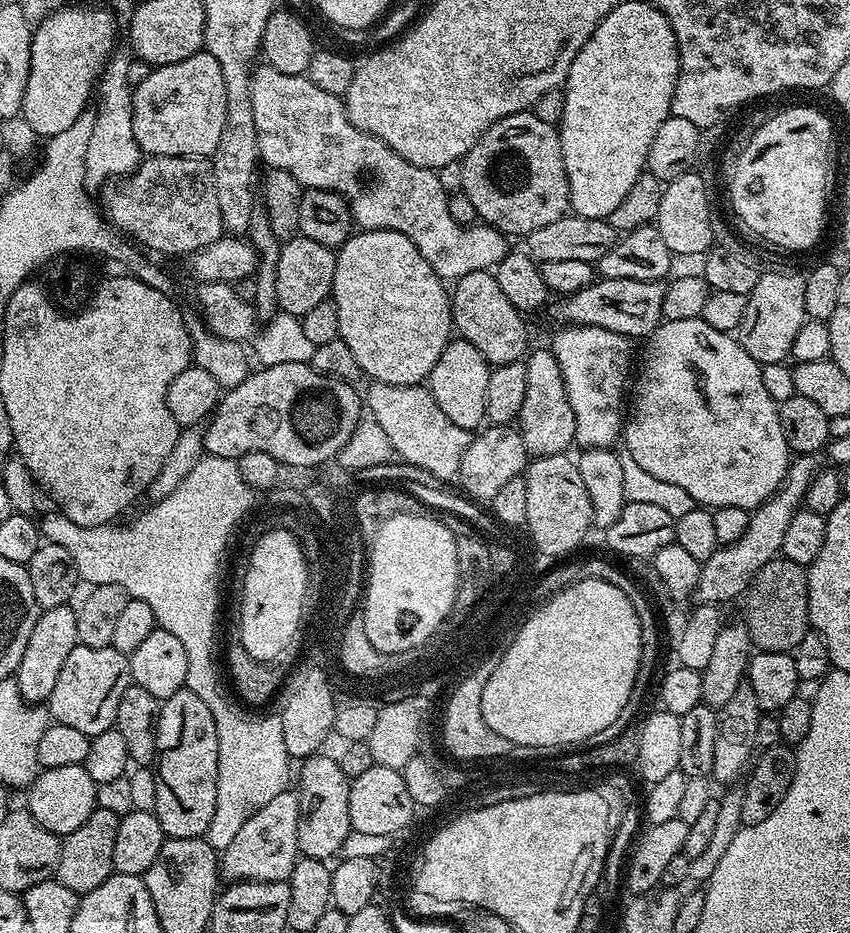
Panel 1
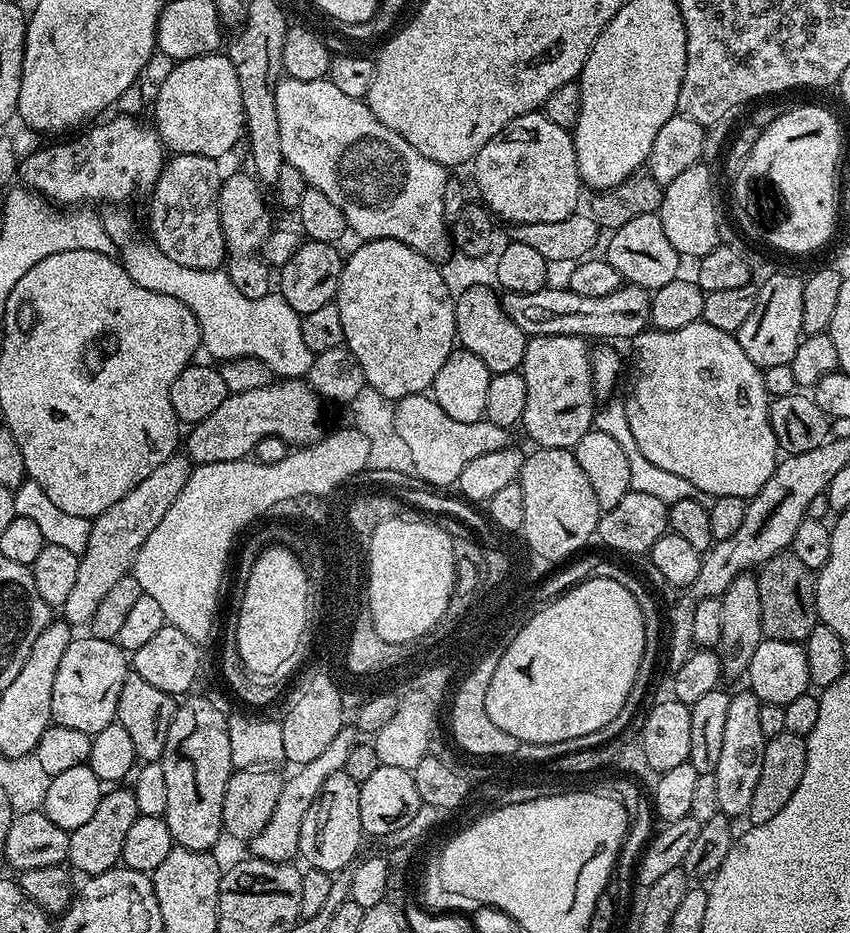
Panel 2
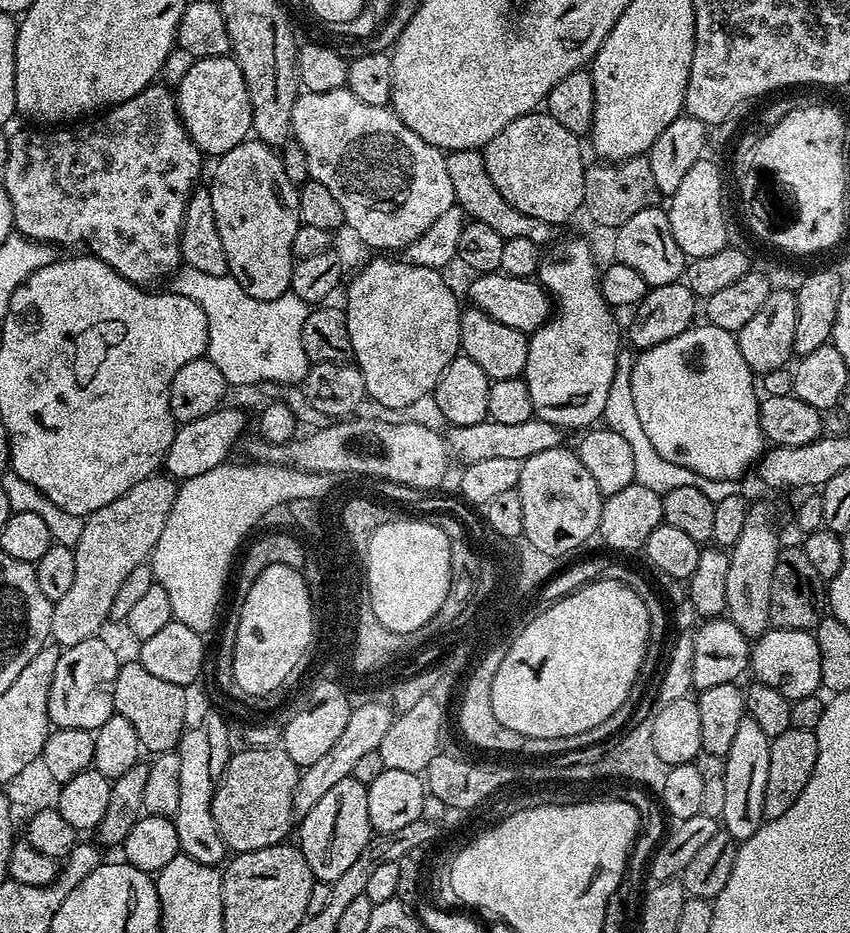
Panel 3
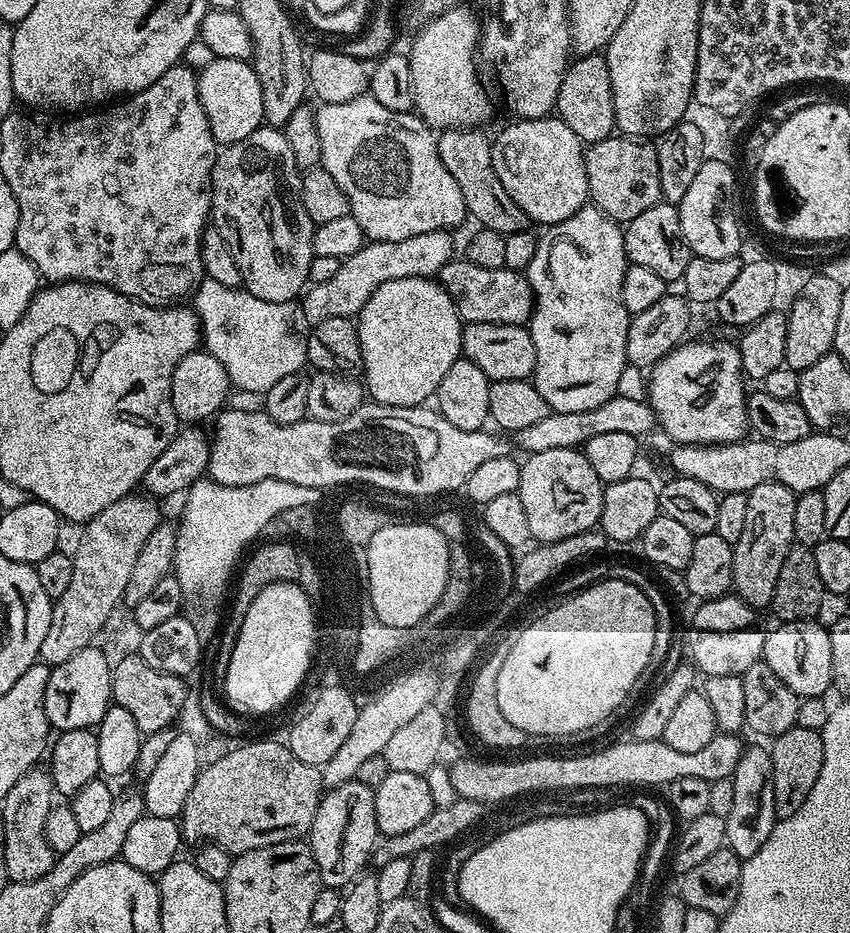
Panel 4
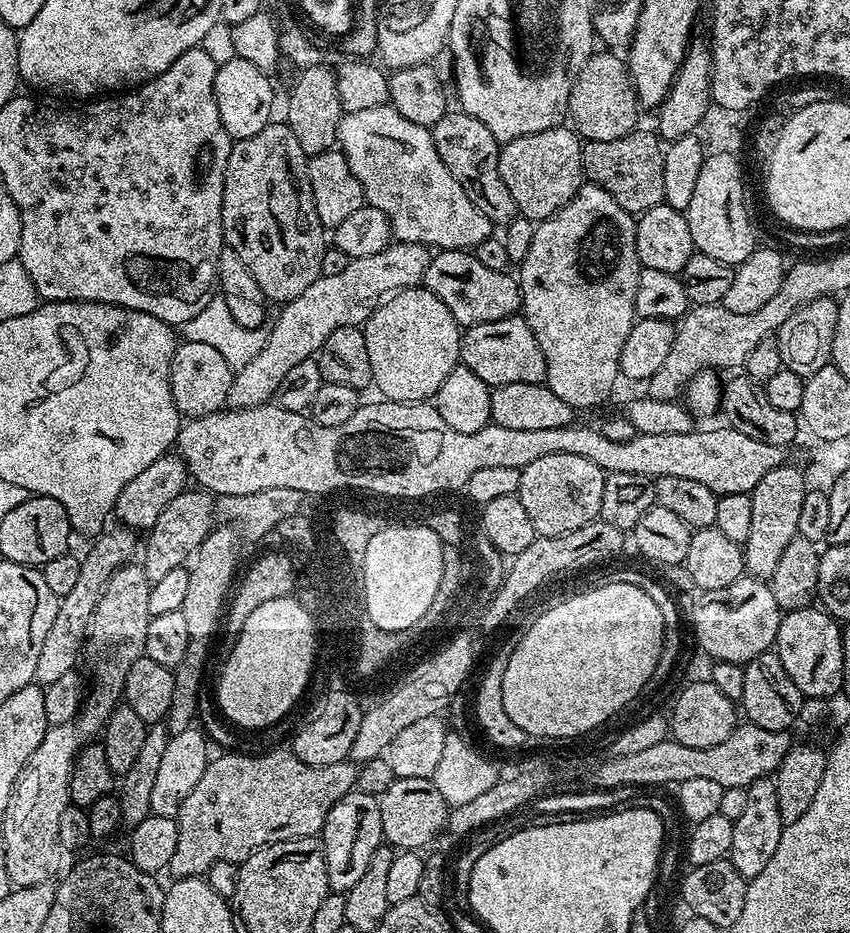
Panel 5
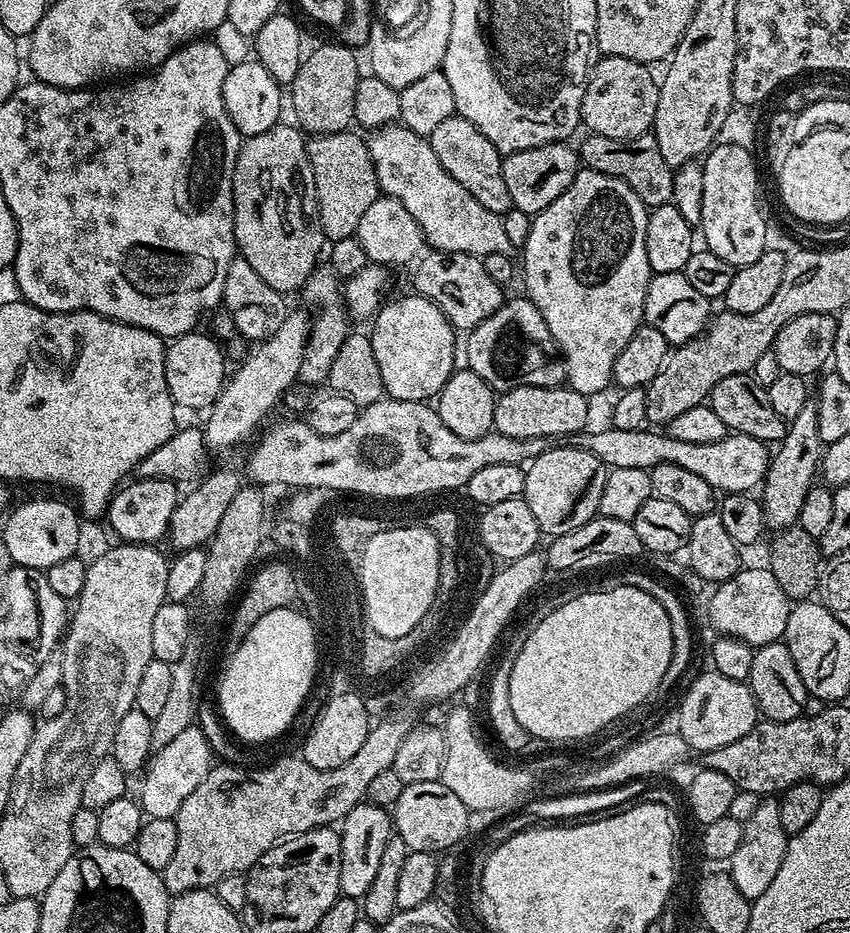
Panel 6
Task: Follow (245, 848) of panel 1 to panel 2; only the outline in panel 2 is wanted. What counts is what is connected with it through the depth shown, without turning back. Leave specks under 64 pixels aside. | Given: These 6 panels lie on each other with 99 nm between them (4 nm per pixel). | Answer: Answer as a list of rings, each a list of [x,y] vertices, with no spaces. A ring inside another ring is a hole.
[[[346,726],[338,735],[334,742],[330,742],[325,752],[314,762],[306,762],[295,769],[296,772],[291,777],[285,779],[282,786],[282,794],[278,794],[278,806],[274,806],[272,820],[266,822],[266,826],[250,842],[252,848],[251,855],[257,860],[269,860],[270,862],[292,862],[297,859],[302,848],[304,836],[304,819],[309,819],[310,813],[316,807],[316,801],[320,799],[320,791],[330,778],[330,774],[344,771],[344,763],[350,755],[350,750],[358,742],[358,732],[355,727]],[[304,836],[304,837],[303,837]],[[301,839],[301,840],[300,840]],[[296,856],[296,857],[295,857]]]

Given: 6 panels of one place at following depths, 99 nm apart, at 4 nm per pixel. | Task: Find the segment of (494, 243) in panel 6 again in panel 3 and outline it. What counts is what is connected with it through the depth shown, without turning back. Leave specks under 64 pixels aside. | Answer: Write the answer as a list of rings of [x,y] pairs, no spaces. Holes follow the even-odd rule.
[[[347,86],[325,92],[301,91],[294,102],[291,135],[294,137],[295,144],[302,146],[302,150],[306,154],[309,177],[322,182],[322,186],[326,186],[326,190],[330,190],[330,194],[334,194],[338,206],[342,206],[344,211],[345,225],[349,229],[352,227],[353,234],[368,248],[380,248],[376,250],[388,250],[384,248],[407,249],[410,242],[414,242],[419,236],[426,234],[426,230],[430,230],[430,222],[436,221],[445,210],[450,210],[450,206],[456,203],[454,186],[450,183],[450,174],[446,174],[445,153],[441,149],[430,146],[422,138],[418,138],[418,134],[414,134],[414,130],[410,130],[410,126],[403,124],[391,107],[370,106],[366,102],[362,102],[362,98],[354,98],[354,94]]]

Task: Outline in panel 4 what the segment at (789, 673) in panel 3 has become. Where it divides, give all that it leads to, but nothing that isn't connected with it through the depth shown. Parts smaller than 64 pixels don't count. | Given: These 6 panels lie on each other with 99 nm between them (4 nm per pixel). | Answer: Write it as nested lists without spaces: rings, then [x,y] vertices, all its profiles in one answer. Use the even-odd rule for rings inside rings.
[[[815,619],[810,620],[790,620],[787,622],[777,623],[773,632],[769,631],[764,637],[764,654],[762,663],[770,666],[790,690],[798,697],[823,697],[832,687],[832,675],[830,674],[830,634],[825,625],[816,624]]]

